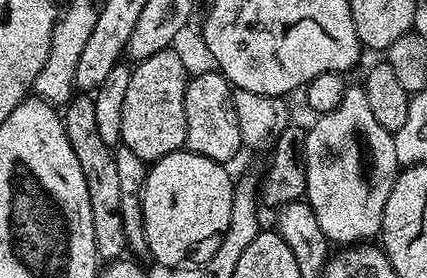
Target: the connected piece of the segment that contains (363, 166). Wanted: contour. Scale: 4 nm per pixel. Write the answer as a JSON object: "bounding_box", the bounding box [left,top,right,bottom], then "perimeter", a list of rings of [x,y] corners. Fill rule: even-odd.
{"bounding_box":[306,84,401,247],"perimeter":[[[349,84],[342,95],[342,103],[334,111],[319,114],[316,122],[306,129],[306,200],[318,219],[318,227],[327,235],[329,242],[340,247],[368,243],[379,234],[382,215],[386,211],[386,199],[396,182],[401,168],[394,151],[394,136],[374,119],[370,102],[363,84]]]}

